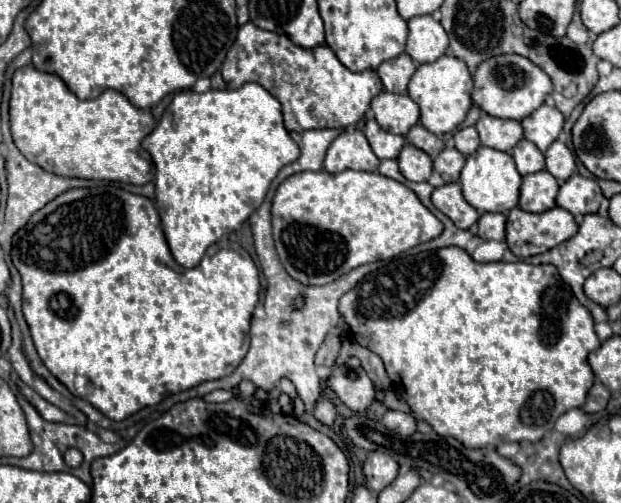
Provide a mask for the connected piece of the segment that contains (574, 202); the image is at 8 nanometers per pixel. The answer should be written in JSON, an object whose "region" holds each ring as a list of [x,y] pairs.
{"region":[[[574,173],[560,185],[556,203],[572,215],[596,213],[602,201],[602,191],[594,179]]]}

